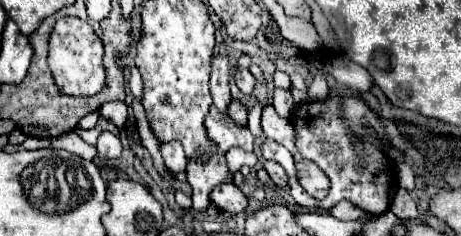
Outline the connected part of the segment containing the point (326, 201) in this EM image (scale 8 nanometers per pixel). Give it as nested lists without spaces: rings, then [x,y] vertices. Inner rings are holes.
[[[339,94],[339,96],[329,96],[323,102],[311,102],[311,104],[299,106],[295,110],[295,130],[297,130],[295,144],[297,144],[299,152],[307,160],[313,160],[315,164],[319,164],[323,168],[323,172],[329,176],[329,180],[331,180],[331,190],[329,190],[327,198],[323,198],[323,200],[311,198],[307,194],[307,190],[303,190],[299,186],[299,180],[297,180],[295,170],[291,166],[293,164],[291,162],[291,154],[287,154],[287,150],[283,146],[279,146],[273,140],[265,140],[263,142],[263,156],[267,160],[279,162],[285,168],[285,172],[289,176],[291,194],[293,194],[293,198],[295,198],[295,202],[299,206],[303,206],[303,208],[331,210],[337,202],[349,200],[351,204],[367,210],[369,214],[379,216],[379,214],[387,212],[387,208],[389,208],[389,196],[391,196],[391,190],[393,190],[393,180],[387,174],[385,164],[389,164],[389,160],[385,158],[379,140],[369,138],[363,132],[363,124],[371,124],[373,130],[379,134],[379,138],[383,142],[389,142],[389,138],[381,130],[381,124],[377,120],[377,116],[365,104],[361,104],[357,98],[341,96]],[[339,98],[341,98],[341,104],[339,104]],[[347,128],[353,128],[355,132],[363,134],[363,148],[357,150],[357,148],[351,146],[351,140],[347,138]]]

